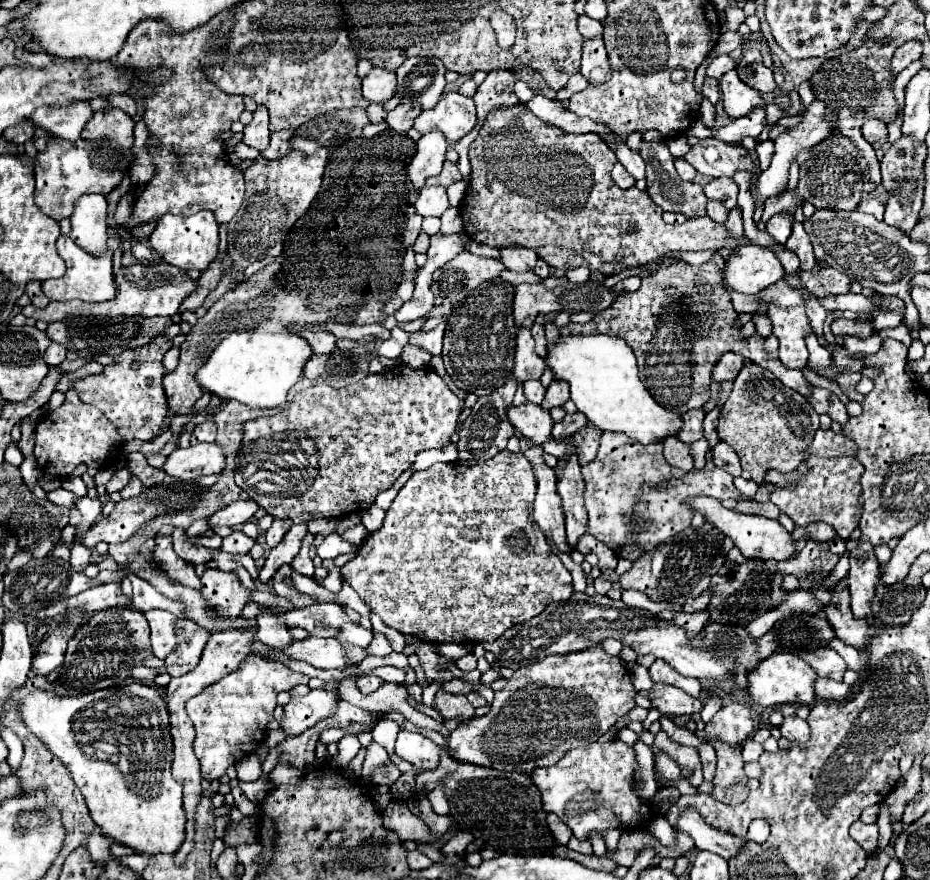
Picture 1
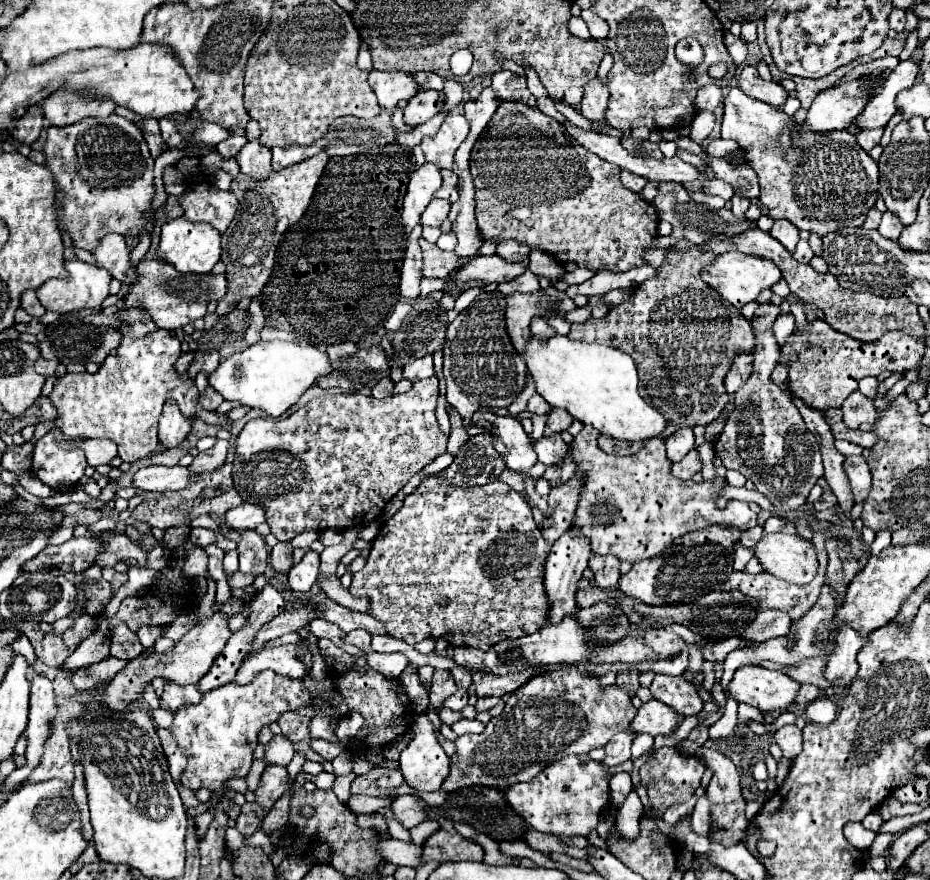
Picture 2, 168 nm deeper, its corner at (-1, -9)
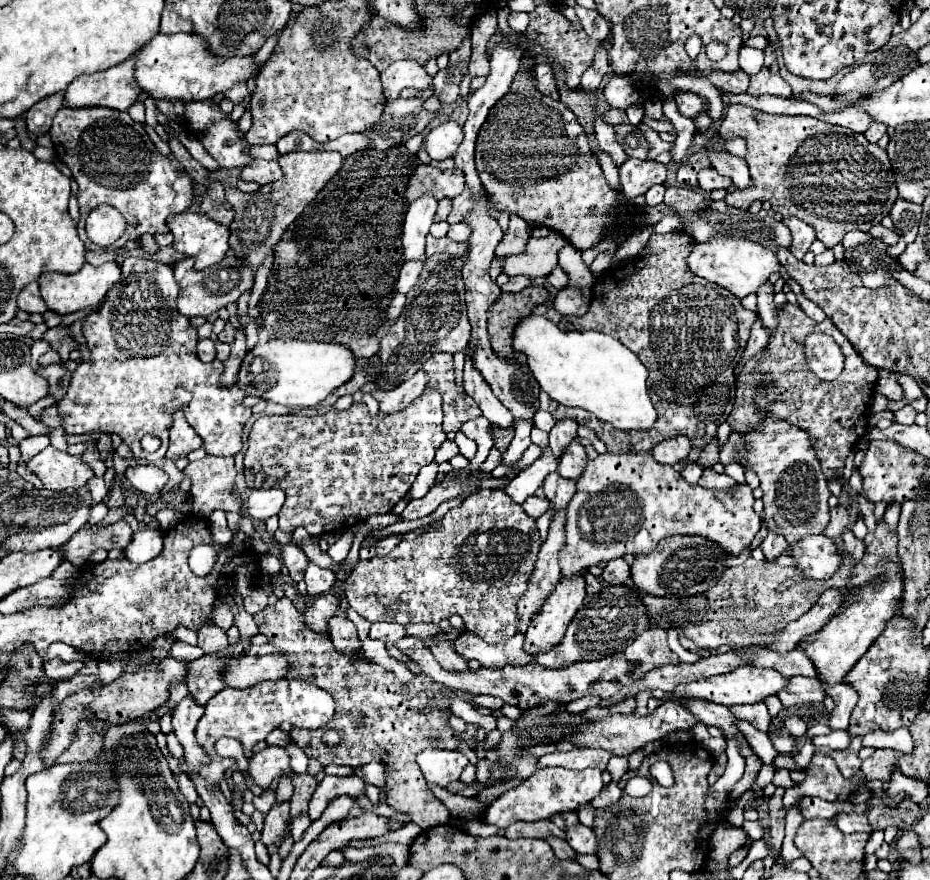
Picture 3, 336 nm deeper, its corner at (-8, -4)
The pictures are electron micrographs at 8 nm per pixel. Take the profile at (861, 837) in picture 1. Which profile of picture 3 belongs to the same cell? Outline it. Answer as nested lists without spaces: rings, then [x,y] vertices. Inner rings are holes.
[[[849,813],[849,815],[839,815],[837,819],[837,825],[843,833],[855,833],[855,831],[865,831],[865,833],[871,833],[871,825],[867,821],[865,815],[857,815],[857,813]]]

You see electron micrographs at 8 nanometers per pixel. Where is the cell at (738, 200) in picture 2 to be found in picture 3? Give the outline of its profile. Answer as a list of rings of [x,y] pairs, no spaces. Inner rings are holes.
[[[711,153],[711,165],[725,177],[731,177],[737,189],[749,187],[749,169],[741,157],[733,157],[731,153]]]

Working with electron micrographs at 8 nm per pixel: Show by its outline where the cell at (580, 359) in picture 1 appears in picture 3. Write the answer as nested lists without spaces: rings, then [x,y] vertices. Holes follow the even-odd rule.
[[[529,315],[523,323],[517,325],[513,347],[517,351],[523,351],[527,355],[527,365],[531,373],[535,375],[541,389],[559,405],[567,407],[579,407],[589,413],[593,413],[597,419],[611,423],[615,429],[631,431],[631,429],[651,429],[657,421],[657,411],[647,395],[647,369],[641,363],[641,359],[627,349],[623,343],[619,343],[615,337],[605,335],[601,331],[561,331],[555,323],[551,323],[547,317]]]

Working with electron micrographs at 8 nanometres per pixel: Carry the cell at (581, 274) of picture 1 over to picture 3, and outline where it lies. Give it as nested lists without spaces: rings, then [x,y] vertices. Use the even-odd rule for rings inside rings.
[[[555,267],[555,269],[549,273],[547,281],[549,281],[555,289],[563,289],[563,287],[567,287],[569,277],[567,277],[567,273],[565,273],[561,267]]]

